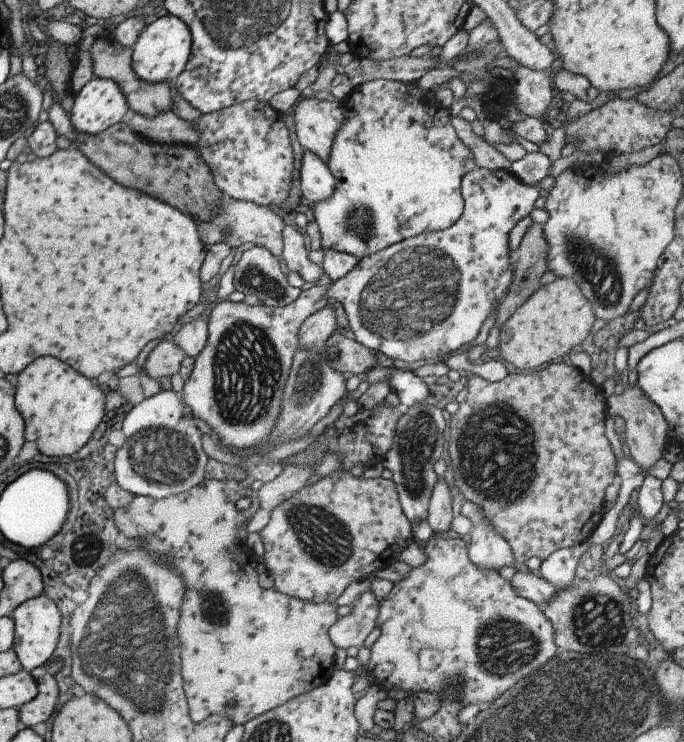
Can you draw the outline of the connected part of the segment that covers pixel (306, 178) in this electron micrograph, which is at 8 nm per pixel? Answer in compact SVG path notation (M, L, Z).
M305 150L301 159L300 184L304 198L310 200L310 204L328 198L336 186L336 181L328 168L328 165L317 157L313 152Z

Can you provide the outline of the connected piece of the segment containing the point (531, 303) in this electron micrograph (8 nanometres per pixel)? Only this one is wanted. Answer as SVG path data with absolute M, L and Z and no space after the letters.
M560 277L553 282L540 286L503 322L498 345L500 356L508 364L516 366L518 370L524 370L524 368L534 370L542 364L548 364L554 362L556 358L562 358L564 354L570 353L574 346L585 344L585 341L590 339L590 330L592 330L596 318L593 306L588 302L576 282L566 277Z

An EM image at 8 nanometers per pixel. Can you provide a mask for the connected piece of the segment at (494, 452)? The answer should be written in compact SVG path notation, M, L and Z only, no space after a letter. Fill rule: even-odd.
M566 363L549 364L543 370L538 370L533 374L508 373L506 378L495 383L491 383L481 376L473 375L463 390L458 393L456 402L459 404L459 410L451 416L450 433L447 440L450 466L454 471L451 482L459 488L466 500L483 508L484 519L488 519L489 523L492 523L493 527L502 535L502 538L508 542L518 563L525 563L532 556L537 556L543 561L557 550L579 545L586 541L600 524L606 512L606 489L617 481L616 458L604 431L604 422L608 413L605 400L601 387L591 380L586 370L569 366Z

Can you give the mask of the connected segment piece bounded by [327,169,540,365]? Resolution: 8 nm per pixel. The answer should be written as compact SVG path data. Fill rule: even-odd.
M470 171L461 180L462 216L451 227L420 233L360 258L346 276L327 290L327 297L340 301L358 342L378 354L385 363L411 364L454 352L480 334L484 320L498 302L503 302L514 272L508 235L520 220L530 215L539 194L538 188L524 184L509 171Z

